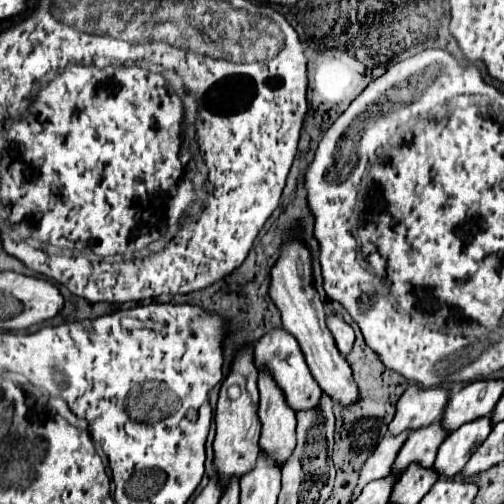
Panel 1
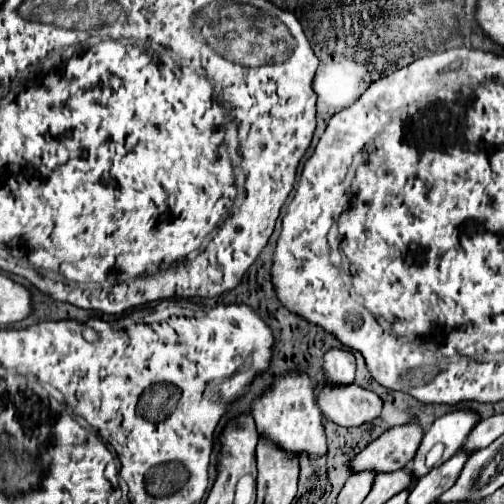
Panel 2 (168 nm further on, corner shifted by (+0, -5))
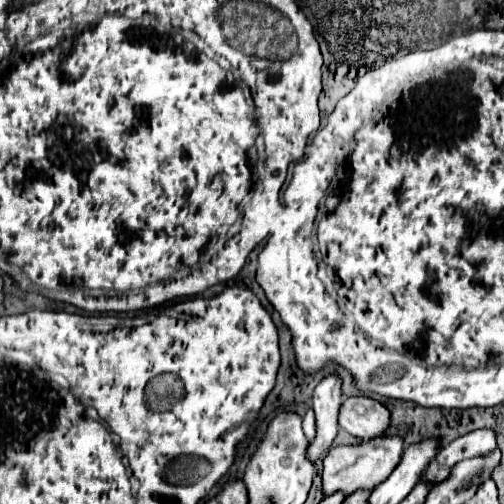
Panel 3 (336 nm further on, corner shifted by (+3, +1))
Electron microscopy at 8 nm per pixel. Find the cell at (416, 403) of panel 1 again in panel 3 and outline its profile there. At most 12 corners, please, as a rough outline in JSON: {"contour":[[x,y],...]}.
{"contour":[[400,437],[332,447],[322,495],[372,491],[400,463]]}

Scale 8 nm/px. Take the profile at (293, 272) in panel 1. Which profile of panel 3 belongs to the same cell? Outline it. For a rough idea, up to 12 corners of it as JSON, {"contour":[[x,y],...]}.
{"contour":[[370,397],[342,403],[338,423],[356,439],[382,437],[390,411]]}

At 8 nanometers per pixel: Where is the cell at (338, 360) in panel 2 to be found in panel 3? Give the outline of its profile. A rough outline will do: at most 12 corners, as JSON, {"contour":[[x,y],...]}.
{"contour":[[328,377],[312,397],[316,437],[308,461],[324,457],[338,435],[340,379]]}

